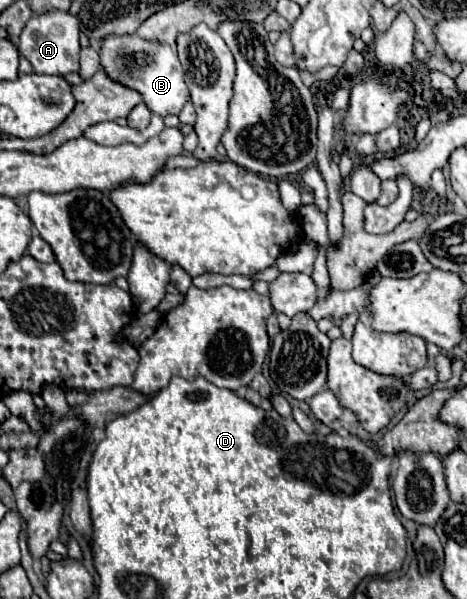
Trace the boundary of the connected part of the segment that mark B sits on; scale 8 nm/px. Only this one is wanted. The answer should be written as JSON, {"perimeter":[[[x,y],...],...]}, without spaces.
{"perimeter":[[[124,34],[124,36],[106,36],[102,38],[100,46],[100,68],[106,72],[106,76],[130,90],[136,90],[144,104],[158,116],[170,116],[178,114],[182,106],[190,100],[188,86],[184,82],[184,70],[180,70],[180,60],[176,58],[176,50],[168,44],[154,42],[154,40],[142,40],[136,34]]]}

